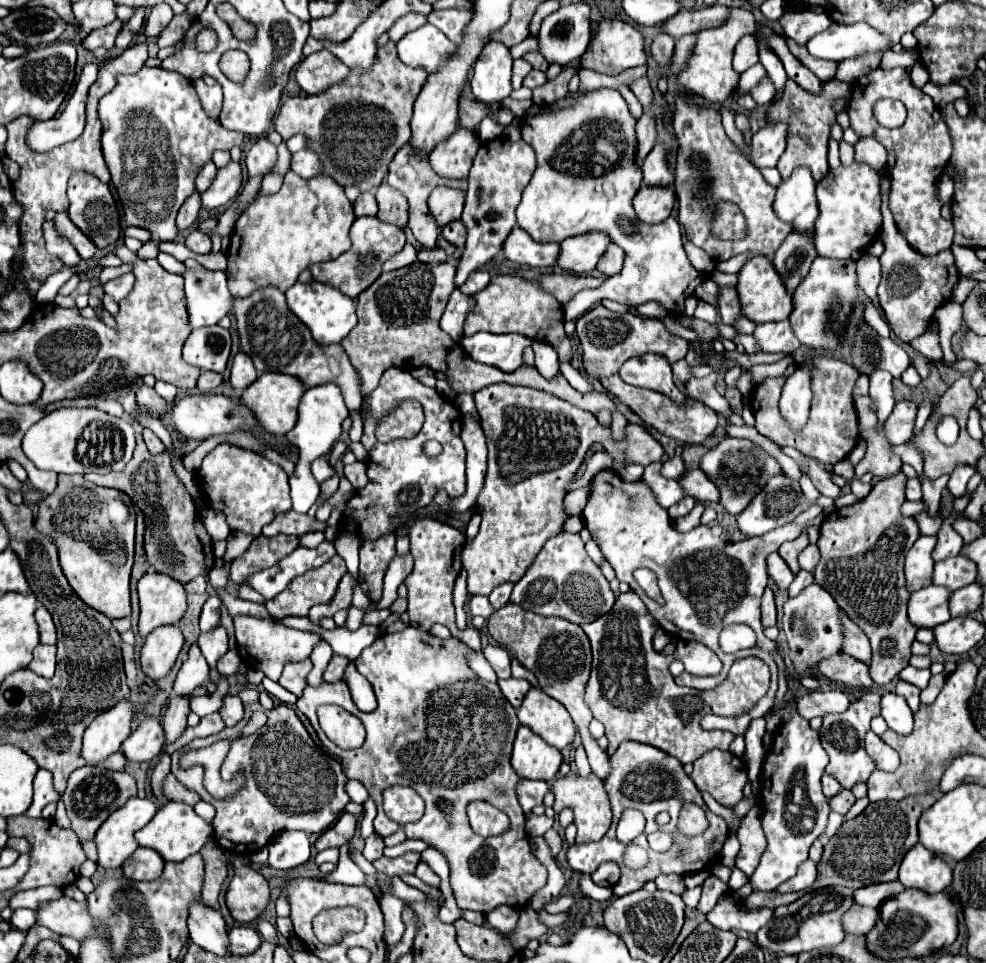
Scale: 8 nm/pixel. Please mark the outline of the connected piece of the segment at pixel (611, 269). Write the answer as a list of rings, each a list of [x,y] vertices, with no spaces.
[[[610,244],[608,250],[602,254],[602,258],[600,258],[600,262],[598,262],[596,268],[604,276],[614,276],[614,274],[618,274],[622,270],[624,258],[626,258],[626,252],[618,244]]]

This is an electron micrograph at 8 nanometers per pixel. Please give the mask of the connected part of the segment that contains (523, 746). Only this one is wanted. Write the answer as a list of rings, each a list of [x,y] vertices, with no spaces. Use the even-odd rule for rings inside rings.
[[[528,726],[518,728],[512,752],[512,766],[520,776],[550,782],[558,774],[562,762],[564,760],[560,750],[538,738],[538,734],[534,734]]]

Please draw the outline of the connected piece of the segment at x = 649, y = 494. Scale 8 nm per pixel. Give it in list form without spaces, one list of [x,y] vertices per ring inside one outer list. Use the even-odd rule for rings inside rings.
[[[602,470],[592,478],[592,494],[588,496],[588,504],[582,512],[584,524],[590,530],[594,542],[600,546],[604,558],[610,562],[610,566],[616,572],[616,578],[620,582],[626,582],[646,604],[654,620],[674,638],[680,640],[696,640],[706,644],[708,648],[716,650],[724,668],[720,676],[712,678],[700,678],[688,672],[682,672],[676,678],[678,686],[690,686],[696,690],[714,690],[718,688],[726,676],[730,666],[736,658],[744,656],[758,656],[762,658],[772,672],[770,690],[766,696],[756,704],[750,714],[742,718],[722,718],[722,716],[704,716],[702,728],[704,730],[728,730],[732,734],[746,734],[750,722],[754,718],[766,716],[774,706],[774,696],[778,690],[778,668],[772,658],[772,652],[778,650],[776,642],[768,640],[764,636],[764,628],[760,622],[760,598],[766,590],[768,572],[766,572],[766,558],[768,554],[776,552],[782,542],[794,540],[800,536],[802,528],[794,524],[786,524],[782,528],[776,528],[774,532],[768,532],[758,538],[748,538],[744,542],[724,542],[722,538],[714,536],[710,528],[696,526],[696,530],[690,530],[686,534],[678,532],[672,522],[668,520],[668,510],[664,510],[658,502],[654,492],[644,480],[638,482],[622,482],[612,470]],[[628,498],[636,498],[636,506],[628,508]],[[638,568],[648,568],[658,576],[658,586],[664,598],[664,604],[656,604],[650,600],[644,590],[636,584],[632,572]],[[728,624],[746,624],[756,632],[756,646],[750,650],[740,650],[734,654],[726,654],[720,648],[718,636],[720,630]]]

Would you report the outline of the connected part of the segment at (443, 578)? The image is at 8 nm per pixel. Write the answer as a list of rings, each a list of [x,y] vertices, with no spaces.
[[[430,516],[418,518],[412,522],[410,530],[408,530],[410,540],[410,552],[414,556],[414,570],[412,574],[406,578],[406,586],[408,586],[408,616],[410,616],[410,624],[414,624],[416,628],[422,630],[430,630],[430,626],[434,622],[444,624],[452,636],[464,640],[472,650],[482,652],[480,646],[480,632],[474,626],[468,626],[466,630],[458,630],[456,622],[454,622],[454,606],[452,606],[452,588],[454,588],[454,580],[462,570],[462,562],[460,562],[460,552],[464,548],[466,536],[462,532],[458,532],[456,528],[442,524]]]

